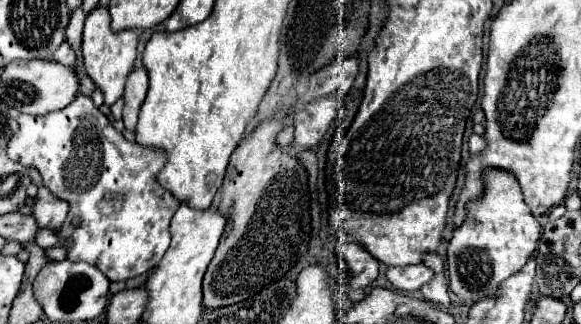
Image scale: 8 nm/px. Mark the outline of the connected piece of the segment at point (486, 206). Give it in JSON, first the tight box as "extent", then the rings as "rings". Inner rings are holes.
{"extent":[447,169,541,303],"rings":[[[499,169],[485,171],[485,191],[481,199],[469,203],[465,223],[453,231],[447,245],[449,289],[465,303],[477,303],[485,295],[493,295],[503,279],[517,273],[533,255],[539,243],[541,227],[523,201],[517,179]]]}

